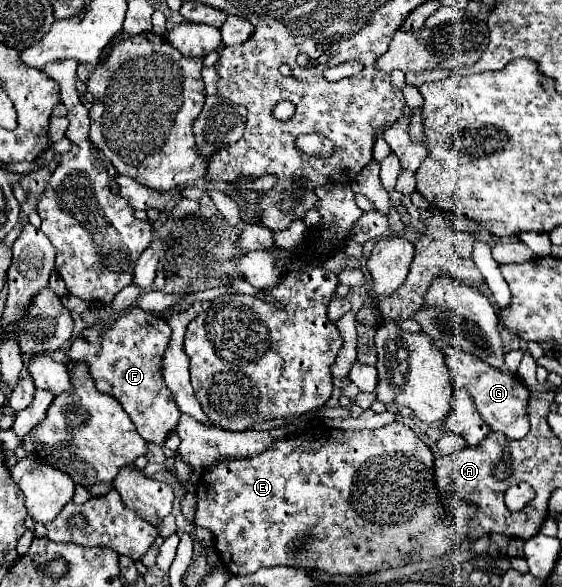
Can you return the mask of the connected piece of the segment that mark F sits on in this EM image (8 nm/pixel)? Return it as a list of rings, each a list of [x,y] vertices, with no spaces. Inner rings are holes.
[[[138,305],[124,311],[112,323],[96,321],[92,327],[86,327],[78,339],[66,349],[70,365],[86,363],[88,373],[94,379],[94,385],[100,393],[112,395],[130,415],[138,433],[156,445],[164,445],[166,437],[176,431],[180,411],[168,387],[164,387],[162,375],[162,353],[170,339],[170,327],[164,317],[142,311]]]

